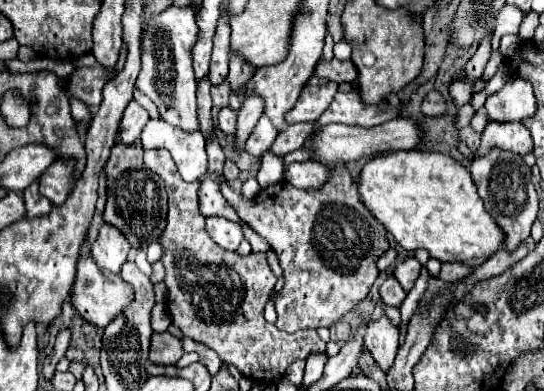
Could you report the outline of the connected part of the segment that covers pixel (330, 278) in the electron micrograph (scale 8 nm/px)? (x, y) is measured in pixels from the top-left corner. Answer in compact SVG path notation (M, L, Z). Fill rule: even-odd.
M216 137L206 145L208 175L222 179L224 199L278 255L284 269L284 289L276 295L276 327L294 333L298 329L318 329L334 325L344 313L360 303L378 277L376 261L388 251L384 225L362 203L358 185L344 163L332 165L332 177L320 189L298 189L290 183L274 183L262 189L254 199L236 195L224 175L224 153Z

